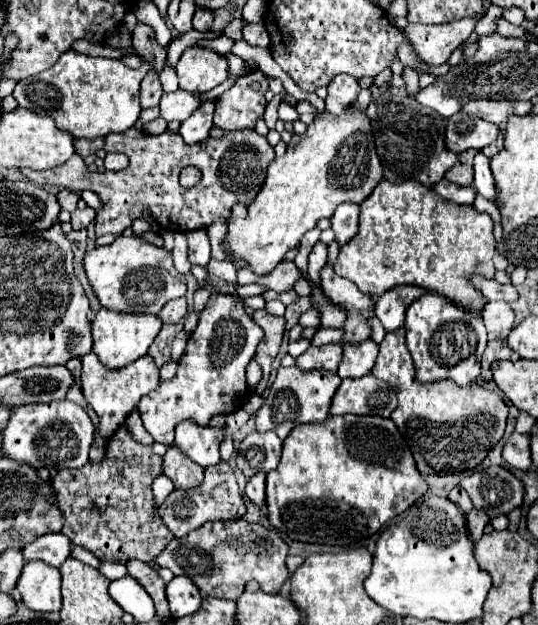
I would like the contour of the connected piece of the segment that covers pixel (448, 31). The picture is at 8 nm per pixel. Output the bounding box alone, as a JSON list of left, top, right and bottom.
[400,19,476,65]

